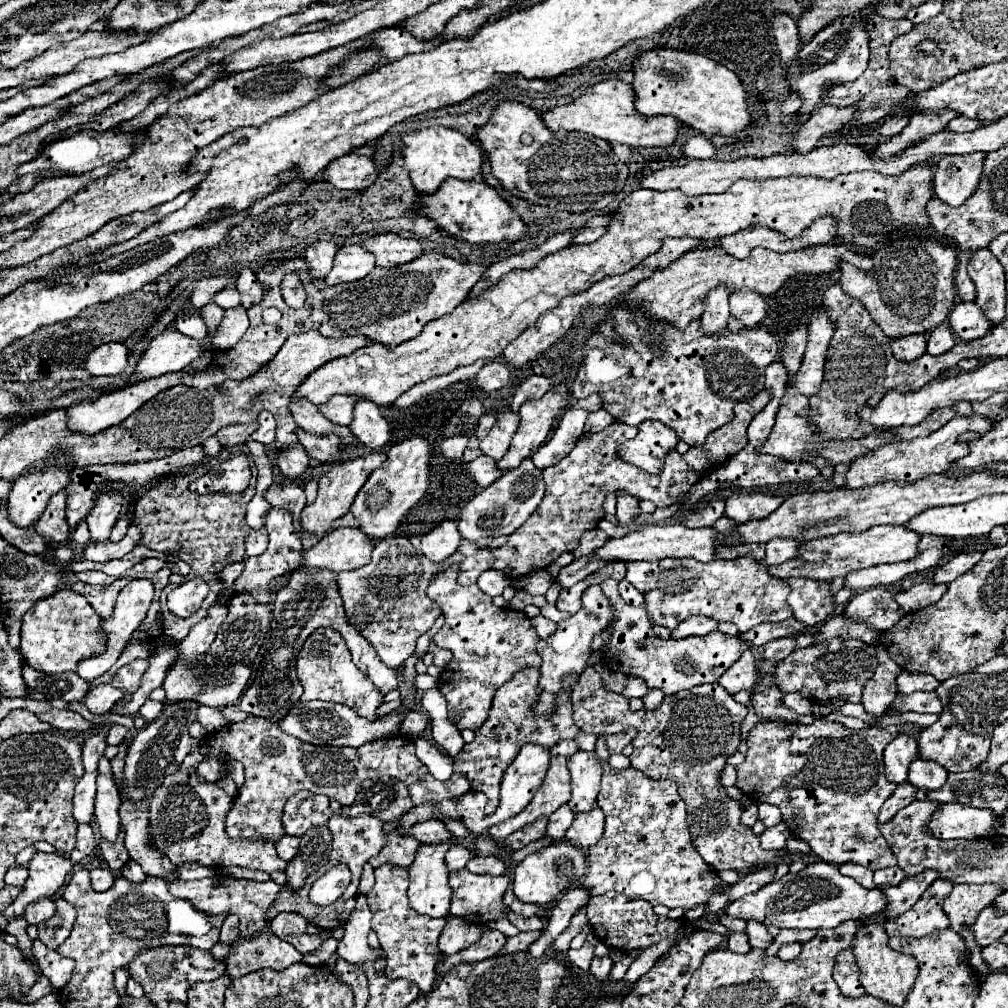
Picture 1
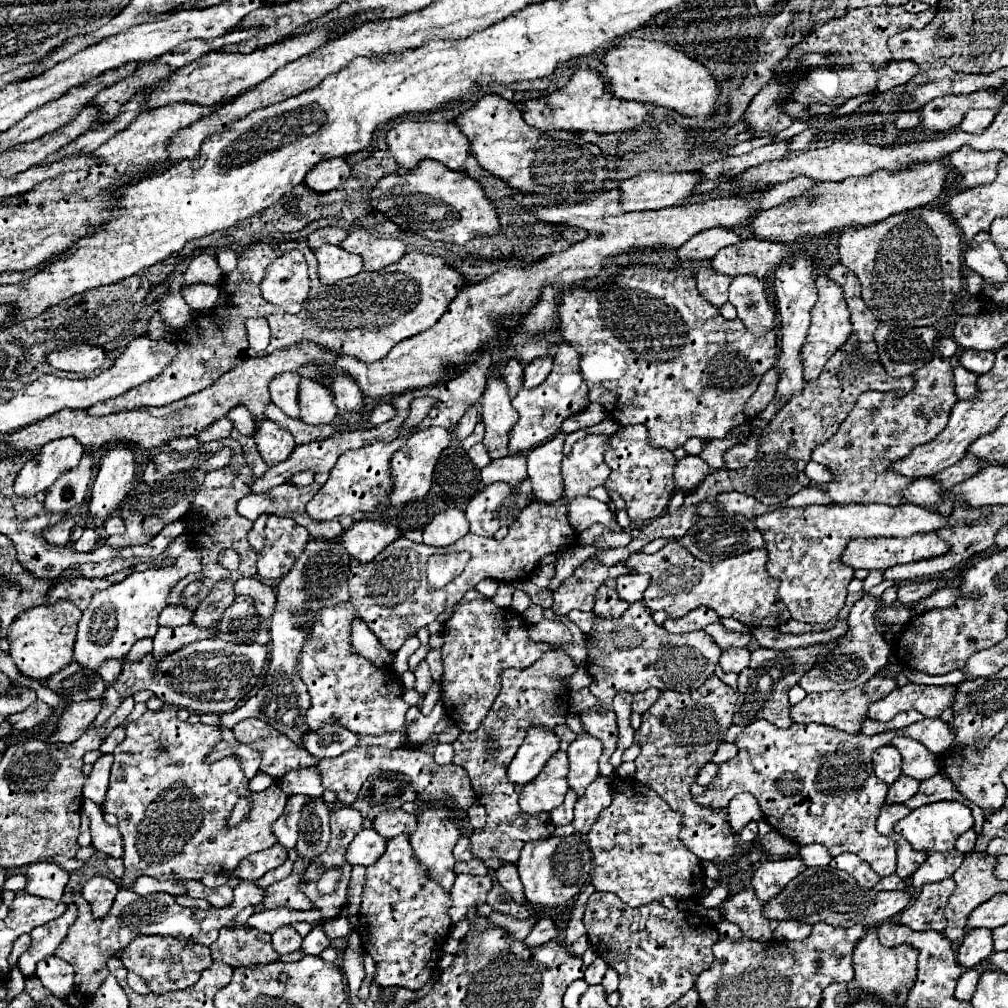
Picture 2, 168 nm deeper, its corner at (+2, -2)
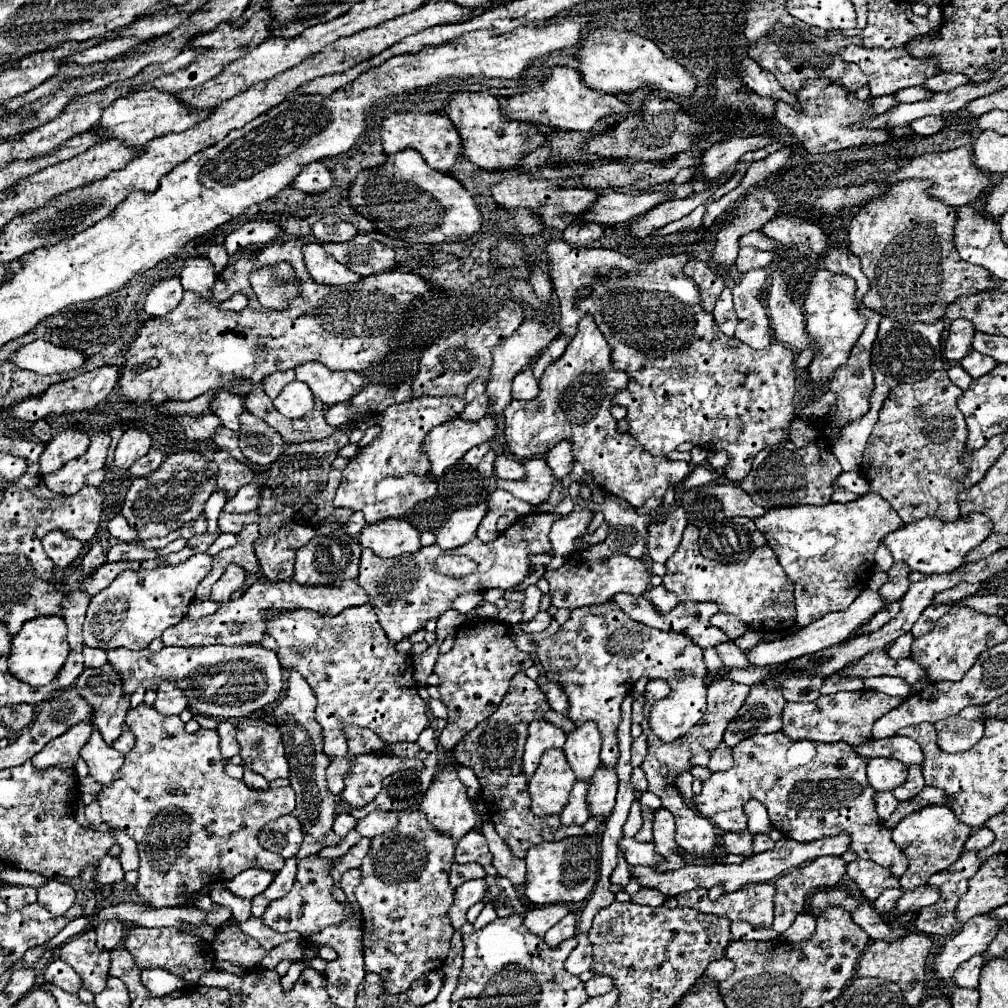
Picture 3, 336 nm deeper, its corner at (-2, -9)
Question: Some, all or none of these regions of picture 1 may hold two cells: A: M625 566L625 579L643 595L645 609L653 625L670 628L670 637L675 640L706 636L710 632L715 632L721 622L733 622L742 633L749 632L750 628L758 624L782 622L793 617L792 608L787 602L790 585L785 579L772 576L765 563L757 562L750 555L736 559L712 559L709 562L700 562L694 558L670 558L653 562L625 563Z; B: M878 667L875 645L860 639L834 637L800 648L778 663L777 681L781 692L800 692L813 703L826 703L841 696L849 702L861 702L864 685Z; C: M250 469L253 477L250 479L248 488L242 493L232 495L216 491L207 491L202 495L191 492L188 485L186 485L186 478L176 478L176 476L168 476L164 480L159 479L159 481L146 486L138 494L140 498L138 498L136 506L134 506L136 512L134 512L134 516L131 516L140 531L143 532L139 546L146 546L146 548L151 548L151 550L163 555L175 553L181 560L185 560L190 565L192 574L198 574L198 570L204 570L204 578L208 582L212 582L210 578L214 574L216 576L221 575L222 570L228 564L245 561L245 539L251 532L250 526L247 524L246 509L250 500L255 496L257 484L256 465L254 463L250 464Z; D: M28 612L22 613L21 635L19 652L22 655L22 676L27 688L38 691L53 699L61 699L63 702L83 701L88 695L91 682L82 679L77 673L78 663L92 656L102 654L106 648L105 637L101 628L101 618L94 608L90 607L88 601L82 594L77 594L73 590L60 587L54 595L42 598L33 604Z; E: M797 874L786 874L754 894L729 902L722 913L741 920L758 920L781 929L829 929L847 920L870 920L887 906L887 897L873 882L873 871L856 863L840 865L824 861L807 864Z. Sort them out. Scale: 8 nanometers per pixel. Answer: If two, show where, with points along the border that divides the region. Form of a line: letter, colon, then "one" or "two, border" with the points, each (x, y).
A: two, border (719, 622), (707, 615), (694, 614), (683, 619), (671, 631)
B: one
C: one
D: two, border (22, 663), (25, 662), (35, 669), (50, 674), (76, 671)
E: two, border (837, 865), (837, 868), (843, 874), (848, 875), (863, 887), (877, 887)

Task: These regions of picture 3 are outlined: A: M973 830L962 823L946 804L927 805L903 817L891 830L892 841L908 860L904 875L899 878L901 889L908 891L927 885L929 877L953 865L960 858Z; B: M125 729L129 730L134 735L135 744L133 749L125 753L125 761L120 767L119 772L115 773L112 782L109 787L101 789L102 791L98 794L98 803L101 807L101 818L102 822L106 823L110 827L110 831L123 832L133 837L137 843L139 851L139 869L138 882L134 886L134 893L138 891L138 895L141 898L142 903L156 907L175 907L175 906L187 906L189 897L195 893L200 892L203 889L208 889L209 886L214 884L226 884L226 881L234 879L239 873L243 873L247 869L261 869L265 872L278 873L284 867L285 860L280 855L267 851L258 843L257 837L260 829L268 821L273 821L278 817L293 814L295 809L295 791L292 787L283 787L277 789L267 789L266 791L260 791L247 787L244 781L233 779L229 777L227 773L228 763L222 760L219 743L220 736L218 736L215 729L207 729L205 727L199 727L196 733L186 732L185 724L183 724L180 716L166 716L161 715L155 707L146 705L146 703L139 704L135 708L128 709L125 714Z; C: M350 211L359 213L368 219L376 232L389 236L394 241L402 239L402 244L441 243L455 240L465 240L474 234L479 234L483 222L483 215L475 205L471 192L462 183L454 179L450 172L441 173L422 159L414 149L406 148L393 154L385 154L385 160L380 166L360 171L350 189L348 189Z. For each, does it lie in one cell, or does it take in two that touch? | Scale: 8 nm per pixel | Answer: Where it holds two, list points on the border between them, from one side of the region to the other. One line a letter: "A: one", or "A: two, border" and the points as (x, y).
A: one
B: one
C: one

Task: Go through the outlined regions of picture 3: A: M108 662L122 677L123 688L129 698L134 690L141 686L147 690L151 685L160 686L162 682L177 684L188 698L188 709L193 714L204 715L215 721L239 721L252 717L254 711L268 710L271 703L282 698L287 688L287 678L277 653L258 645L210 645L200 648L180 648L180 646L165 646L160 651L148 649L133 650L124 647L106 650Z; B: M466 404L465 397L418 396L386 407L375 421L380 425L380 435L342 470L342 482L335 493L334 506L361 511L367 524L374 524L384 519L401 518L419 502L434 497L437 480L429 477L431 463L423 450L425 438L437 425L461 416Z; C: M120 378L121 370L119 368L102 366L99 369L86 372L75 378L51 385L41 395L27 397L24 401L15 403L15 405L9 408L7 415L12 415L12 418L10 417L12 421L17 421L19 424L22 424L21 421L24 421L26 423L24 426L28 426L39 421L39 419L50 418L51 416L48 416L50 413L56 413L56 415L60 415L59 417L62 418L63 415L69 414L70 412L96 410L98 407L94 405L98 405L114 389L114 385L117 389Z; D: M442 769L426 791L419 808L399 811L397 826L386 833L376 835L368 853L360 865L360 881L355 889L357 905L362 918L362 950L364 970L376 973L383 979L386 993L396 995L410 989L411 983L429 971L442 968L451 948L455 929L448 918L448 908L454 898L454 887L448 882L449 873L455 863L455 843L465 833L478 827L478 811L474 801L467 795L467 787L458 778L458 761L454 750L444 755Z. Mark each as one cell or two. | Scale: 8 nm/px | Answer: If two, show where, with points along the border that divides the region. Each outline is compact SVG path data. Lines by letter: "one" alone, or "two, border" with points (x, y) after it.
A: one
B: one
C: one
D: two, border (418, 808), (434, 825), (445, 832), (454, 843)

